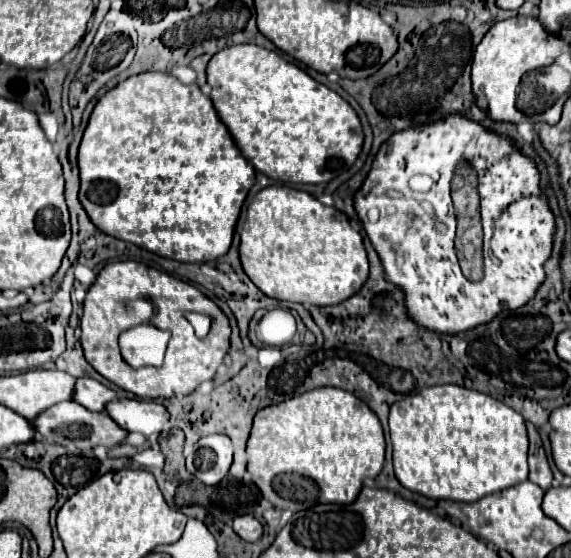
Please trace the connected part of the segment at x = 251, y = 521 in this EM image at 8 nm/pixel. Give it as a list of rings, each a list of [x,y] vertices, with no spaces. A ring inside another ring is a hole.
[[[253,512],[249,514],[239,514],[233,519],[233,530],[237,532],[245,542],[257,542],[263,534],[261,522],[255,518]]]

